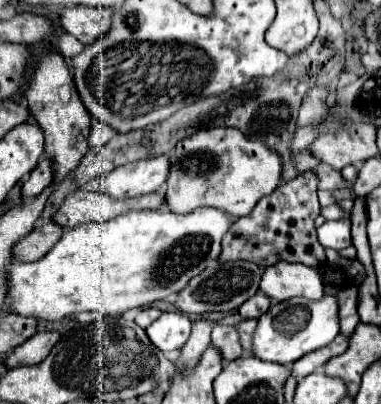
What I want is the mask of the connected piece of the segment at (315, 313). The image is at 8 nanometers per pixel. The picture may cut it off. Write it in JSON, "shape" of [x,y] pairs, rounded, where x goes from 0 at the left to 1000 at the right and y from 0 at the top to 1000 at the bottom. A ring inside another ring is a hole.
{"shape":[[[853,705],[853,735],[837,745],[774,735],[738,750],[711,750],[706,770],[675,790],[675,814],[664,829],[664,879],[690,894],[717,899],[769,899],[790,889],[795,879],[853,859],[890,829],[890,775],[885,775],[885,740],[879,720],[885,710]]]}

